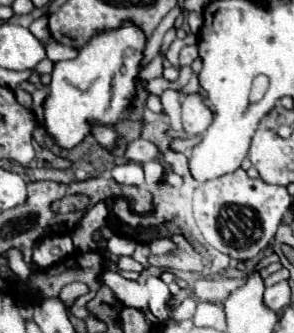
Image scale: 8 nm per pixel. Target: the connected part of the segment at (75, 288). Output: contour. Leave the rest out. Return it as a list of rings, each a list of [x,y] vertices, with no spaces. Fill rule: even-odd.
[[[69,283],[69,285],[65,285],[61,289],[59,299],[71,307],[71,303],[75,303],[75,299],[79,299],[83,293],[87,293],[87,285],[83,285],[83,283]]]

